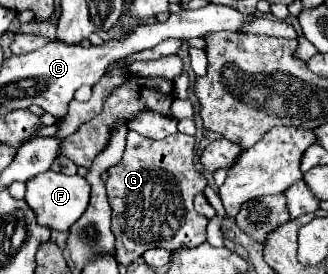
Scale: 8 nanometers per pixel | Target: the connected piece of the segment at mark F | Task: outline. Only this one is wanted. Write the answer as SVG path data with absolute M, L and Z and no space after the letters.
M43 172L33 176L27 182L27 194L25 194L25 202L33 208L37 222L43 226L49 226L51 230L59 230L59 232L67 232L69 226L73 222L79 220L79 216L85 212L87 204L89 204L89 194L91 194L91 186L89 182L75 174L75 176L67 176L67 174L57 174L57 172Z

